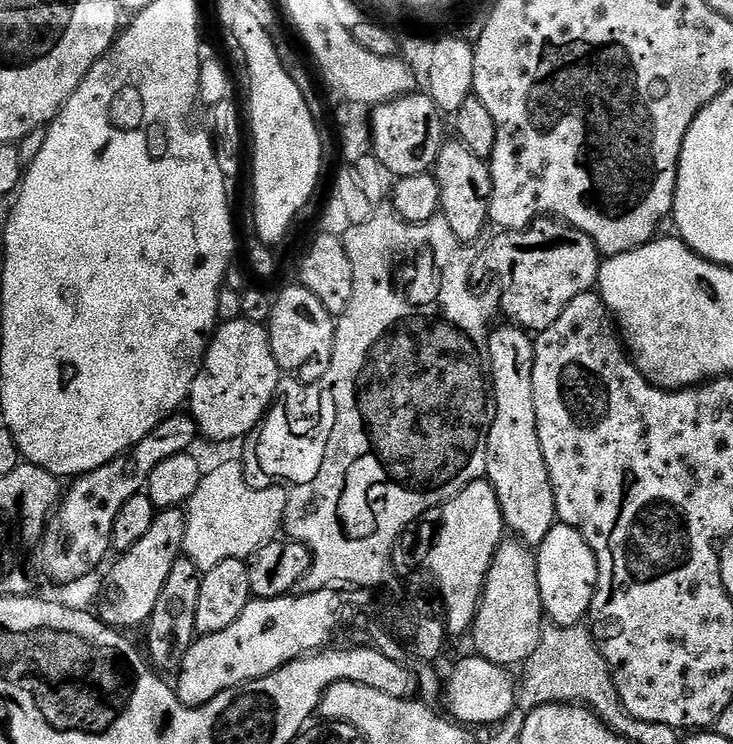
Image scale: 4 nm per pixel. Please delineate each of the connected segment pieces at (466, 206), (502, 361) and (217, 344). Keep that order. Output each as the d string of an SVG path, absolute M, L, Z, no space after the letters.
M452 138L440 147L434 175L440 191L440 212L444 220L450 222L450 230L454 230L456 237L464 244L476 242L476 239L483 234L484 227L489 227L490 224L488 211L490 210L490 194L492 193L492 175L488 164L482 158L474 158L474 154L470 154L470 150L466 150L466 146L462 146L459 140Z
M515 326L493 327L488 337L488 362L492 381L492 403L494 415L488 431L488 471L486 479L494 486L494 494L498 494L498 506L502 510L504 527L512 532L517 541L529 546L539 546L550 534L550 530L558 523L554 490L548 481L546 458L542 458L542 450L538 442L538 414L534 410L534 386L532 371L534 370L534 340L524 329Z
M243 318L238 320L223 321L223 323L217 327L216 331L212 333L212 339L208 342L208 352L204 355L204 361L200 367L200 373L194 378L194 382L192 383L192 391L189 392L186 401L187 407L189 409L192 407L192 409L190 409L190 415L196 424L197 433L199 433L203 439L205 436L208 440L240 440L247 434L247 432L255 433L258 425L261 421L263 421L268 409L272 407L278 395L278 389L276 389L276 387L279 386L280 380L282 381L282 373L280 367L278 366L278 362L272 353L267 327L262 324L255 324L254 322L250 322L249 320L245 320Z

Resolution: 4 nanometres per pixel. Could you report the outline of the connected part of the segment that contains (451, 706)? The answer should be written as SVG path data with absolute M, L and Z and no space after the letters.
M471 654L465 660L456 664L456 669L446 678L446 702L448 698L447 715L461 726L472 724L488 724L495 726L501 724L509 716L516 705L518 691L517 681L512 680L511 671L505 670L501 665L482 658L479 654Z

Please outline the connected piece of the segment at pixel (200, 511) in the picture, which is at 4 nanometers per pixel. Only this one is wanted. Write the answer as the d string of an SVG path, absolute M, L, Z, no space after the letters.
M228 460L225 464L220 464L217 468L212 468L201 475L198 482L198 490L194 490L194 494L188 499L186 505L186 538L184 539L183 555L190 562L194 562L196 569L200 573L206 573L214 570L214 566L218 566L218 562L226 562L227 560L243 560L247 561L248 557L253 556L259 548L266 546L270 541L277 539L281 535L284 527L284 515L286 514L286 498L288 497L287 491L280 486L272 486L276 488L252 488L252 484L248 481L248 476L244 473L244 468L236 460Z

